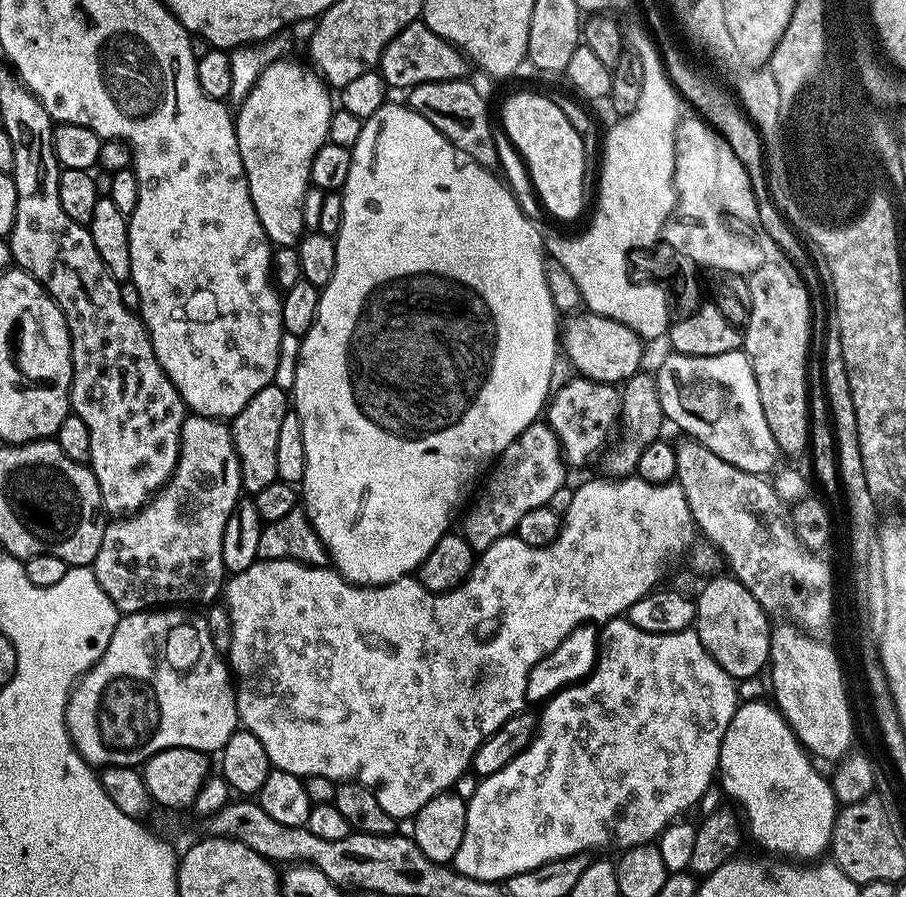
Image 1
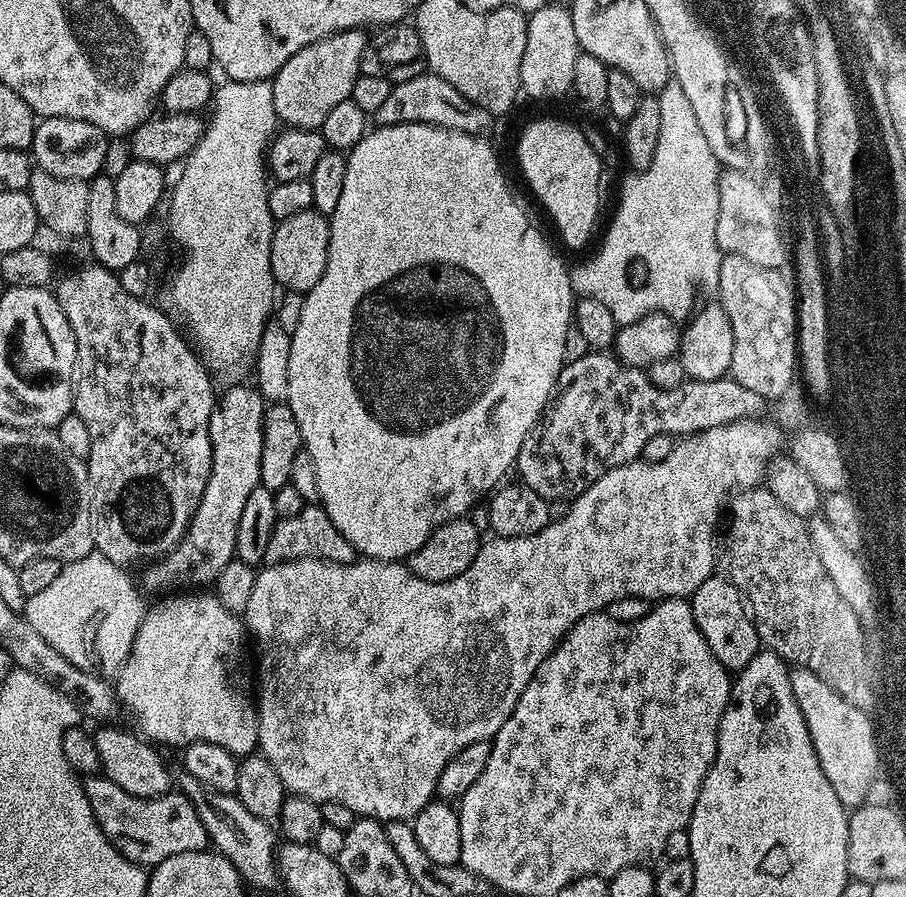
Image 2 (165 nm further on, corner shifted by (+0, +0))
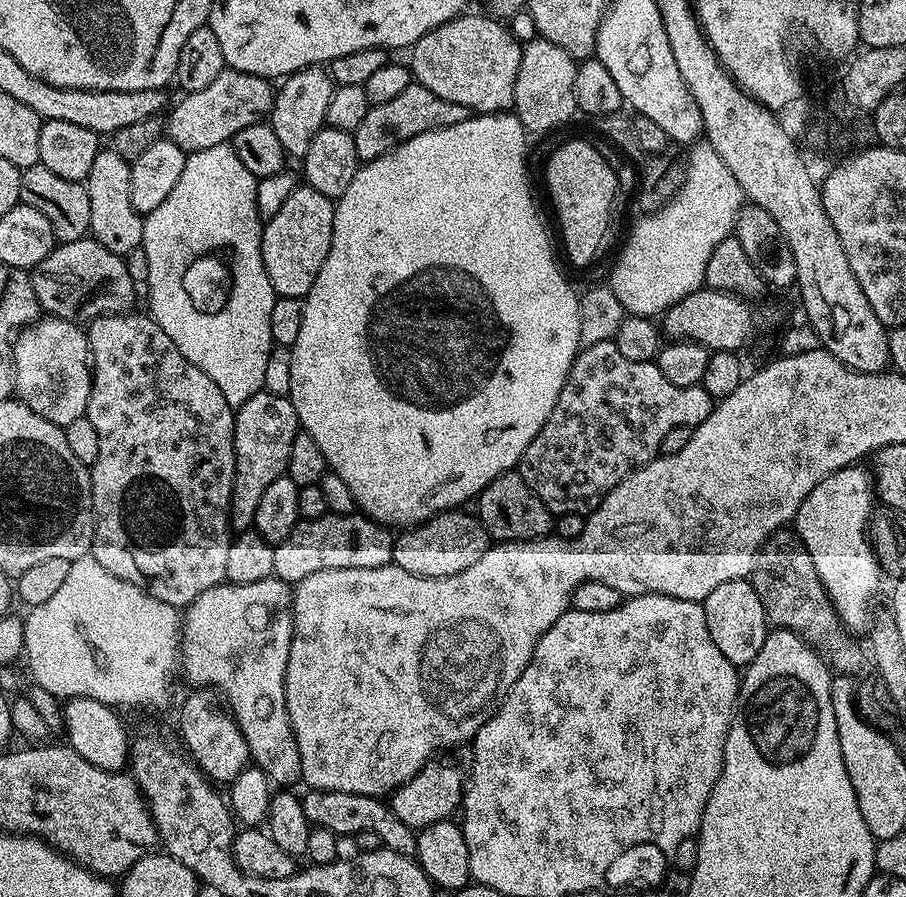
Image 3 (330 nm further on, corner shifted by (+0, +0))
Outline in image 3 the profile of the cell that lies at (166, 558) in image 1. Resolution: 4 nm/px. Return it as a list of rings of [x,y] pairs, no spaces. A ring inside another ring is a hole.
[[[266,391],[246,398],[246,402],[235,409],[234,417],[236,473],[232,483],[230,524],[233,529],[248,530],[252,528],[254,510],[258,510],[258,501],[266,486],[270,486],[274,478],[287,473],[290,446],[301,426],[291,400]]]

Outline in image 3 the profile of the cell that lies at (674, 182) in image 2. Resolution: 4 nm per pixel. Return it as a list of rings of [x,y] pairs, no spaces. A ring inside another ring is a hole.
[[[696,142],[687,152],[688,169],[682,172],[676,195],[658,211],[639,217],[641,220],[633,226],[632,233],[629,234],[628,241],[625,242],[624,249],[612,268],[610,287],[627,315],[659,317],[667,312],[670,306],[686,298],[686,294],[694,294],[698,289],[705,287],[706,262],[710,262],[714,246],[718,246],[718,242],[722,242],[727,236],[733,235],[740,209],[746,203],[742,186],[738,186],[738,178],[730,174],[730,166],[726,166],[726,162],[718,158],[718,150],[714,150],[712,144]]]

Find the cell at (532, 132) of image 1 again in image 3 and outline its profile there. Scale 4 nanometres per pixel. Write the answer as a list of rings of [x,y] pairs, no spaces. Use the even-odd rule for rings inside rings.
[[[568,140],[560,144],[548,156],[548,165],[544,168],[544,180],[548,183],[548,196],[552,199],[552,208],[556,211],[556,220],[560,223],[560,240],[564,243],[564,252],[576,268],[584,268],[600,252],[600,243],[608,232],[608,223],[612,220],[612,203],[616,200],[617,169],[612,168],[602,158],[599,147],[584,140]]]

